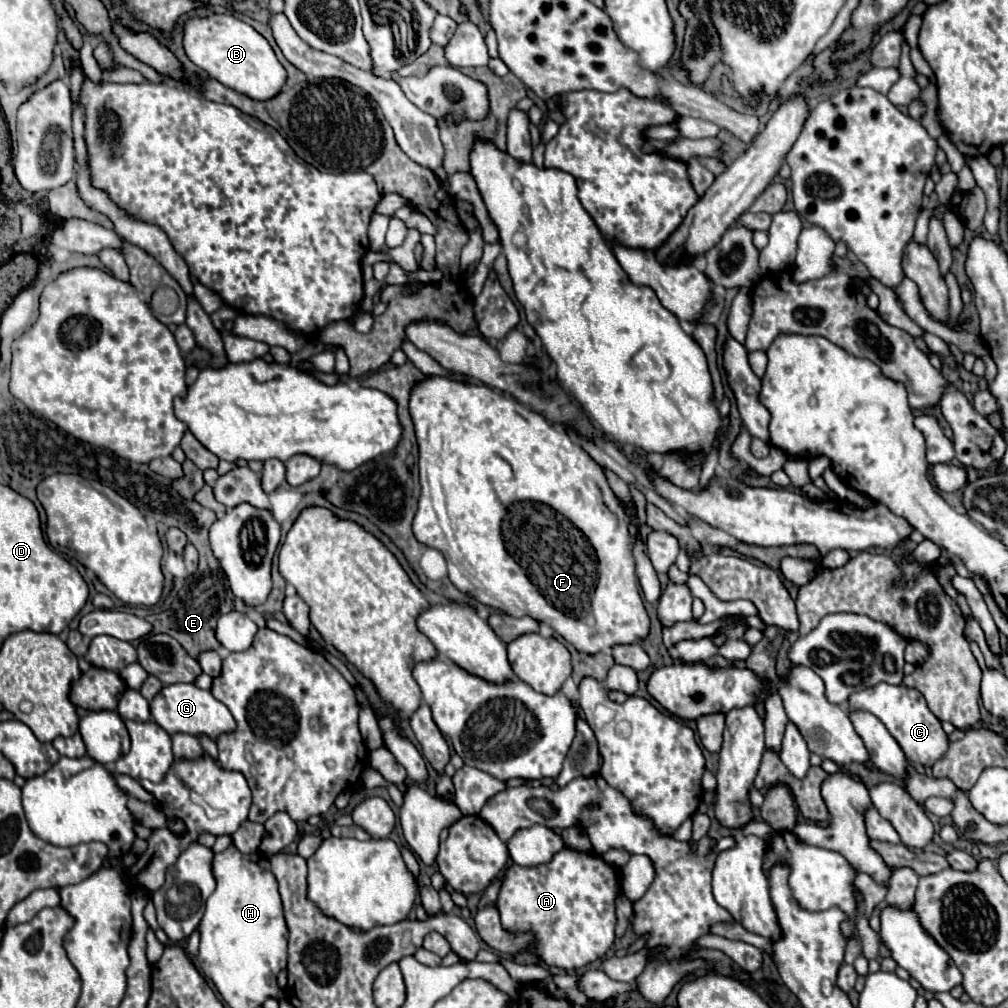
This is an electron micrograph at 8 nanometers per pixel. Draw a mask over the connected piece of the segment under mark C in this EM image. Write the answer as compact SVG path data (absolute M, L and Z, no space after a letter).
M876 684L872 688L854 692L848 700L848 710L866 710L874 714L894 736L894 740L900 744L904 750L906 758L912 760L912 764L922 764L922 766L932 766L938 758L944 756L948 748L946 732L940 726L940 720L930 712L924 696L906 686L890 686L890 684Z

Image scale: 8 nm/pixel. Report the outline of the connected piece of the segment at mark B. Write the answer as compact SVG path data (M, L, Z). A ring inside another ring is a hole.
M208 14L208 18L188 18L182 28L182 46L186 56L198 68L208 72L210 78L216 78L224 86L254 100L268 100L276 96L286 82L286 70L278 62L268 40L232 14Z

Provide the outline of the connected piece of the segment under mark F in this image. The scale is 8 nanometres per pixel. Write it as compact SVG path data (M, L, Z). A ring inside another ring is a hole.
M426 376L412 386L410 392L410 416L418 440L418 466L420 466L420 484L422 496L418 502L418 512L414 518L414 536L444 554L448 562L448 576L456 588L466 594L472 594L482 604L504 610L510 616L530 616L550 624L566 642L574 644L578 652L596 654L610 650L614 644L632 644L648 636L648 614L644 610L642 598L636 588L636 568L634 556L630 556L628 544L628 524L626 514L619 500L611 490L602 466L590 458L590 454L570 438L566 430L554 428L548 420L512 396L502 396L498 390L486 384L472 384L466 380L450 380L446 376Z

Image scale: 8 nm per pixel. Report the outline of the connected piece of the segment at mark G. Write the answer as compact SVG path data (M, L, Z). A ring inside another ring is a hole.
M194 684L164 686L158 692L158 696L154 696L154 700L150 702L150 714L152 714L152 720L160 724L168 734L176 734L176 732L186 732L192 736L208 734L210 738L216 740L222 732L232 732L236 726L230 710L220 700L216 700L210 694L210 690L202 690Z

